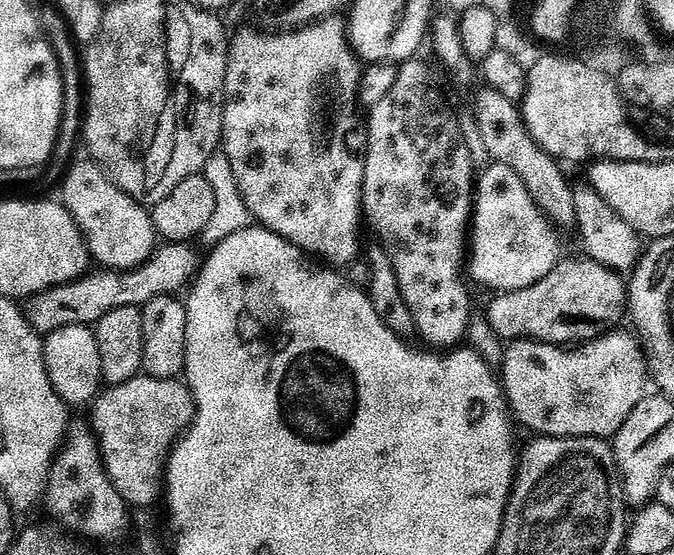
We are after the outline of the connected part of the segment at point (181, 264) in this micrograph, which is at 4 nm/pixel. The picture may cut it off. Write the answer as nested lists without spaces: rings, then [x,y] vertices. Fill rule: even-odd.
[[[168,242],[157,247],[151,258],[136,268],[96,270],[100,272],[93,271],[91,274],[81,276],[78,280],[71,280],[68,284],[30,296],[26,301],[23,314],[30,322],[32,329],[44,338],[47,338],[54,330],[62,330],[66,326],[79,324],[94,326],[99,320],[106,318],[110,310],[118,310],[122,306],[140,308],[159,296],[183,293],[195,280],[196,273],[201,267],[201,257],[196,257],[192,246]]]

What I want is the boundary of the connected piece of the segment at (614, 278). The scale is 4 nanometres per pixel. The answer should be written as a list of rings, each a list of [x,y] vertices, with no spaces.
[[[568,258],[561,259],[560,263],[553,264],[550,274],[546,274],[546,278],[542,278],[542,282],[534,282],[534,286],[530,286],[526,290],[518,290],[517,292],[506,292],[503,294],[493,295],[492,301],[488,304],[488,310],[486,310],[486,317],[490,326],[494,328],[494,333],[498,334],[504,342],[511,342],[513,340],[539,340],[546,344],[556,344],[558,338],[556,338],[556,331],[563,326],[564,320],[589,320],[592,324],[612,324],[608,326],[616,326],[620,319],[626,316],[626,309],[629,307],[628,303],[628,285],[625,277],[617,272],[610,272],[608,268],[601,264],[589,265],[590,274],[582,272],[582,264],[578,260],[568,260]]]

